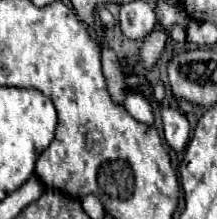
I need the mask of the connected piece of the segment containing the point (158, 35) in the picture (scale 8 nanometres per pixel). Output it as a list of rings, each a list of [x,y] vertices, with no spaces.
[[[157,22],[153,32],[149,32],[149,36],[145,36],[141,50],[139,50],[139,60],[141,60],[141,66],[145,70],[153,70],[153,66],[157,64],[157,60],[163,54],[165,40],[167,40],[167,30],[161,22]]]

